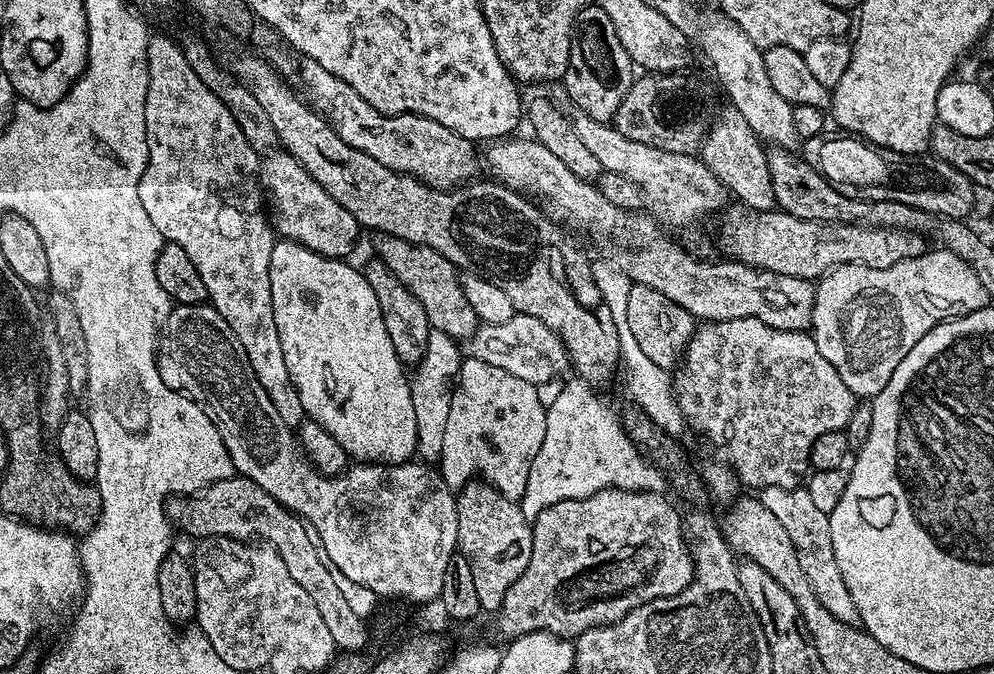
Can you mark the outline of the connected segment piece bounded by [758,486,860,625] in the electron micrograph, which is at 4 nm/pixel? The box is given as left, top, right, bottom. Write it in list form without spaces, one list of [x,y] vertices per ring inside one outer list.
[[[804,486],[761,488],[758,499],[762,506],[766,506],[766,510],[774,513],[774,518],[778,518],[782,526],[786,526],[786,534],[790,534],[790,542],[794,542],[794,550],[798,550],[798,562],[806,573],[806,582],[810,582],[818,602],[822,602],[822,606],[826,606],[826,610],[830,610],[830,614],[834,614],[834,618],[838,618],[840,622],[859,625],[858,606],[854,606],[854,598],[850,598],[850,590],[846,590],[842,570],[838,570],[838,558],[834,558],[834,542],[830,542],[829,513],[817,509]]]

